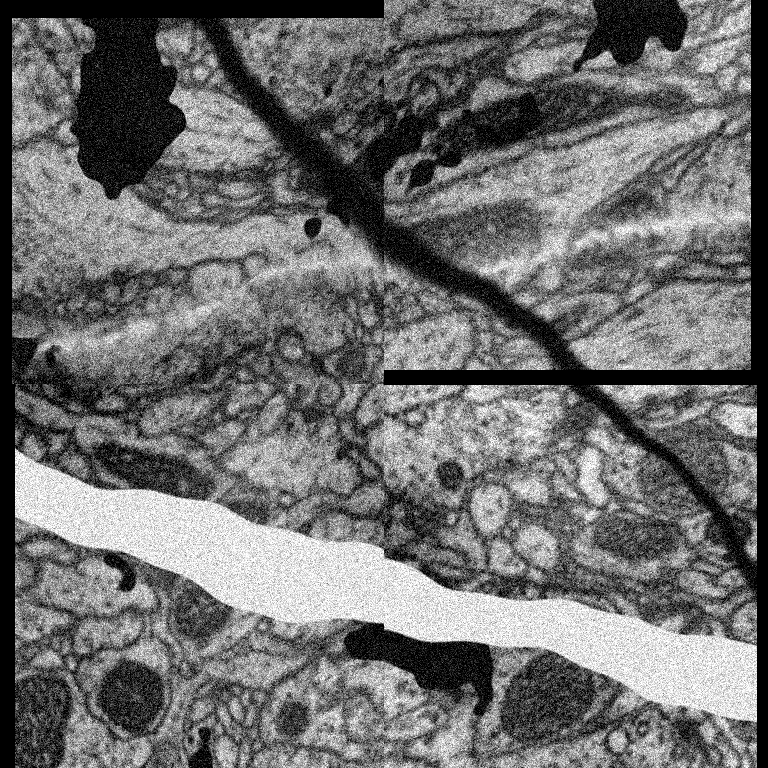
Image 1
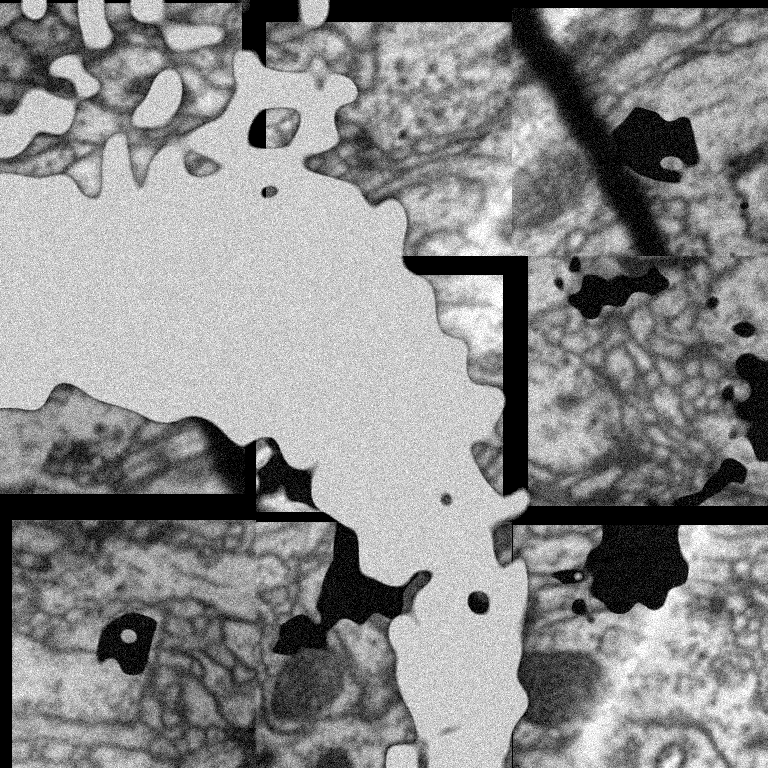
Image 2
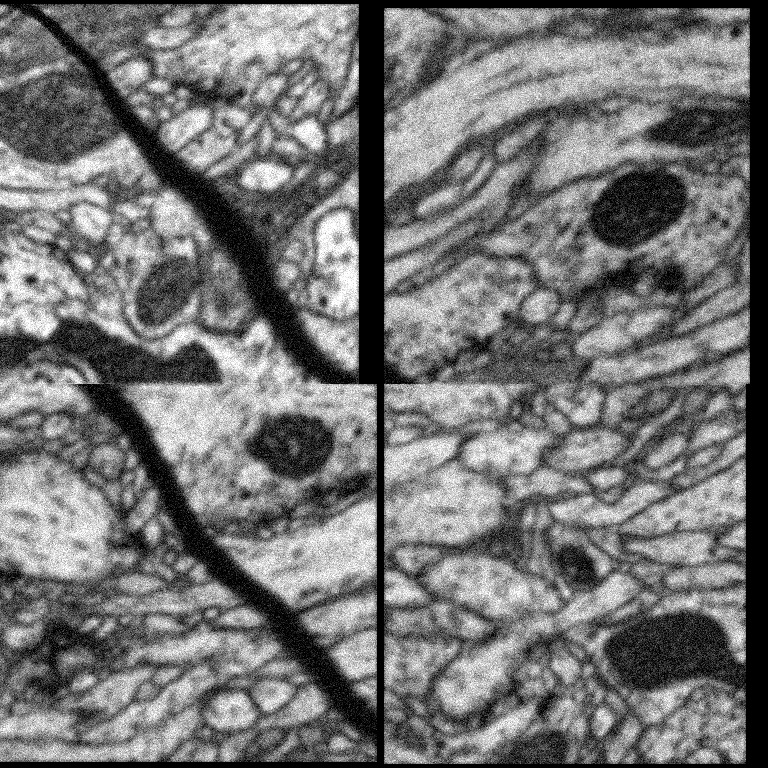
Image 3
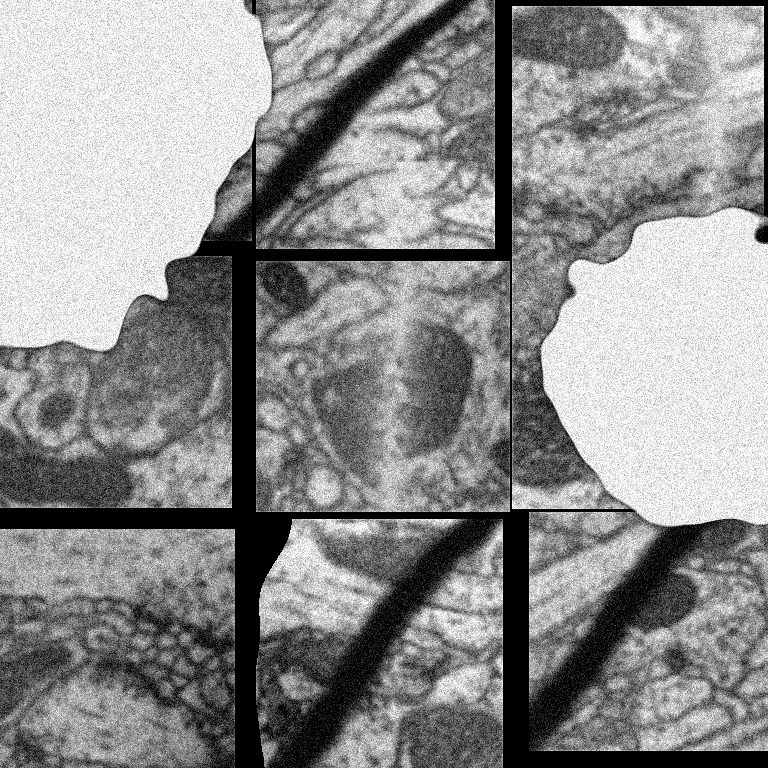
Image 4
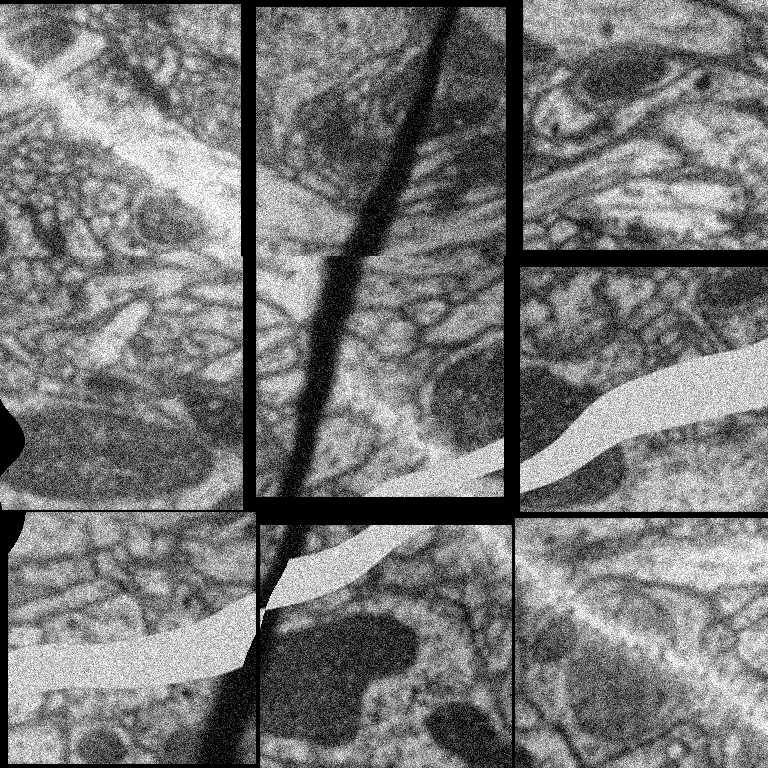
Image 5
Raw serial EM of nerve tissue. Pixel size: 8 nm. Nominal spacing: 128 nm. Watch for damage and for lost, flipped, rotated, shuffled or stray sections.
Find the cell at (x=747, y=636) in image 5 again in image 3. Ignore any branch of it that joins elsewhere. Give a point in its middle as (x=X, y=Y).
(x=343, y=272)

